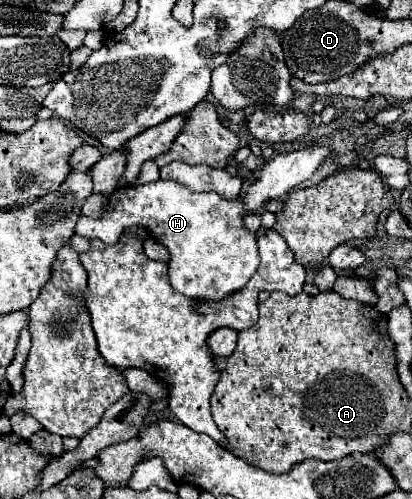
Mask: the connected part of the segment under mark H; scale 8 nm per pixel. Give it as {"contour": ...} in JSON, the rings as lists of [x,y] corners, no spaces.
{"contour":[[[328,146],[276,154],[260,168],[254,184],[234,200],[220,198],[216,192],[192,192],[174,180],[156,180],[136,188],[116,190],[110,196],[104,216],[96,220],[82,216],[76,224],[76,234],[84,238],[98,238],[104,244],[116,244],[122,230],[130,226],[144,226],[148,236],[170,252],[170,284],[188,298],[218,302],[224,296],[242,290],[260,264],[256,232],[250,232],[244,226],[244,216],[256,212],[268,200],[288,196],[298,184],[312,178],[326,158],[330,158]]]}

